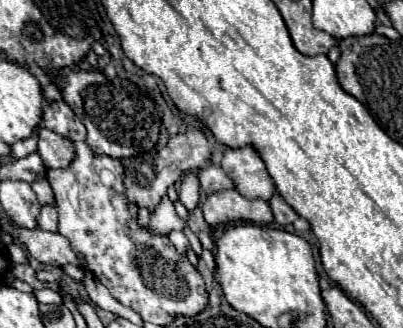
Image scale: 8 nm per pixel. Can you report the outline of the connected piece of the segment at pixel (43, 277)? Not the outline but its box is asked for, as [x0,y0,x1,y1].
[37,267,67,291]

